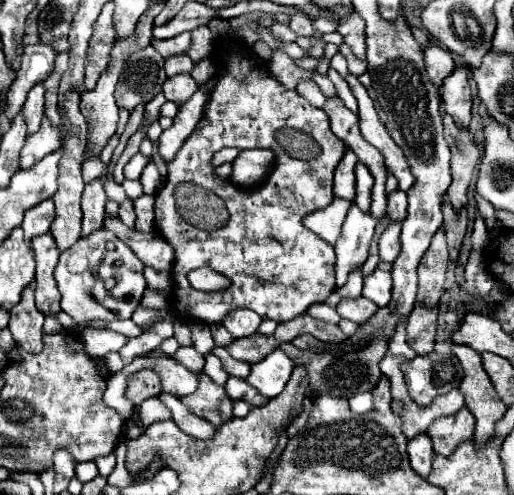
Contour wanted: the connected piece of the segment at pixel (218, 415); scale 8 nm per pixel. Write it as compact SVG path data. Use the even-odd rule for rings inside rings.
M199 373L197 393L193 393L193 397L183 397L181 401L185 401L191 413L205 417L215 427L233 419L233 401L227 397L225 389L205 373Z

